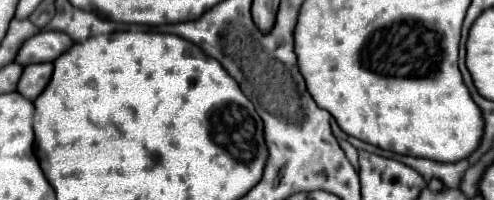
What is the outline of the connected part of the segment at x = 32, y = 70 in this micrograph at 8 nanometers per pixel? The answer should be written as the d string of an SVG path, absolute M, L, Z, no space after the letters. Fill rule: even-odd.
M30 64L22 70L16 92L28 100L34 100L46 88L50 76L52 76L52 64Z

